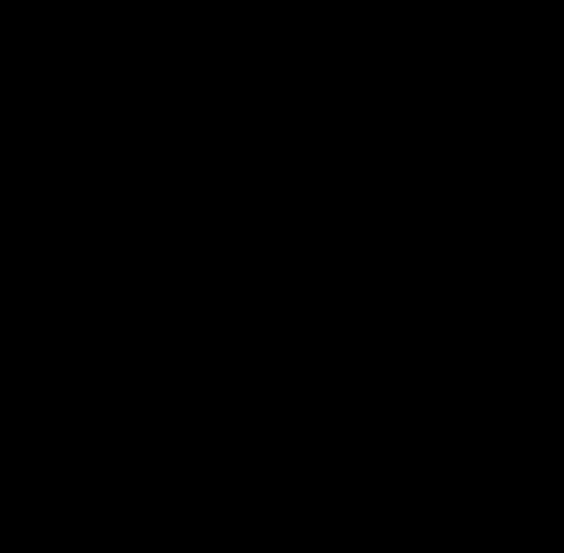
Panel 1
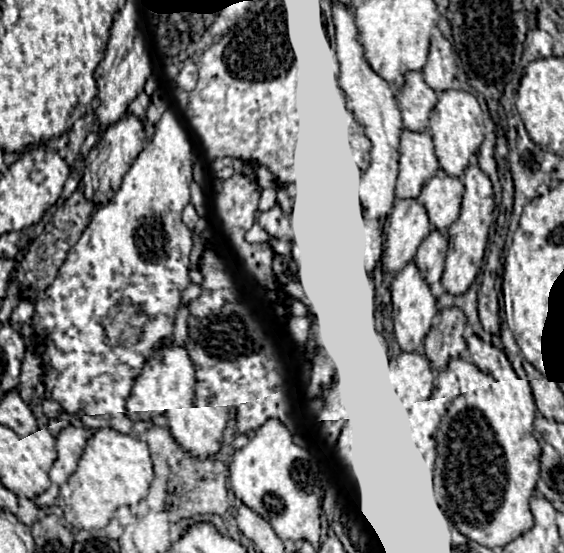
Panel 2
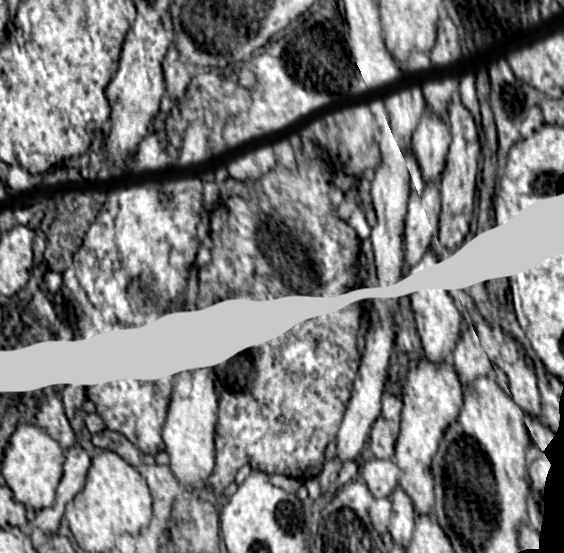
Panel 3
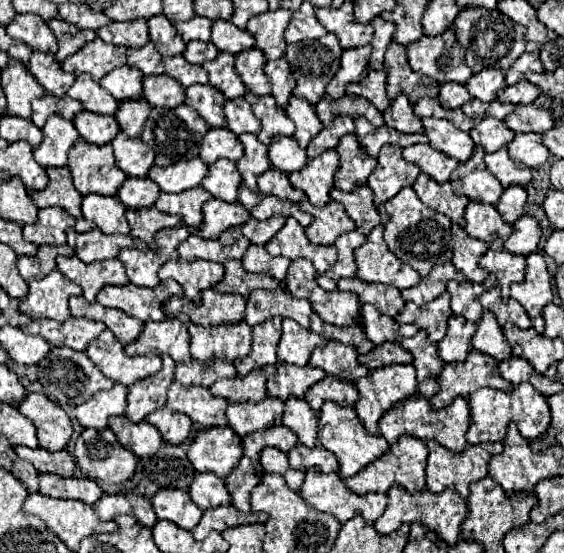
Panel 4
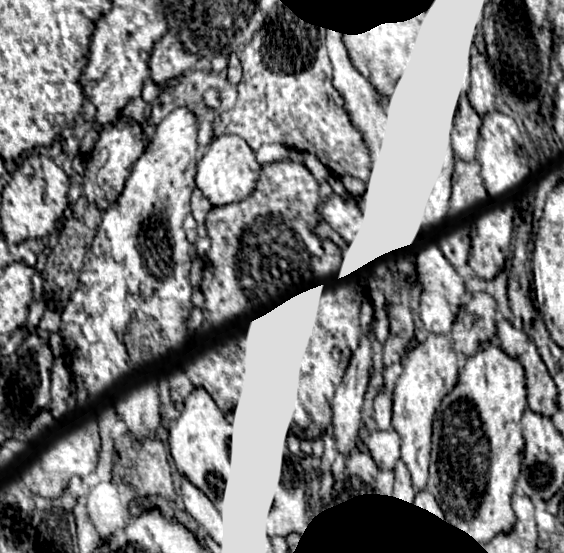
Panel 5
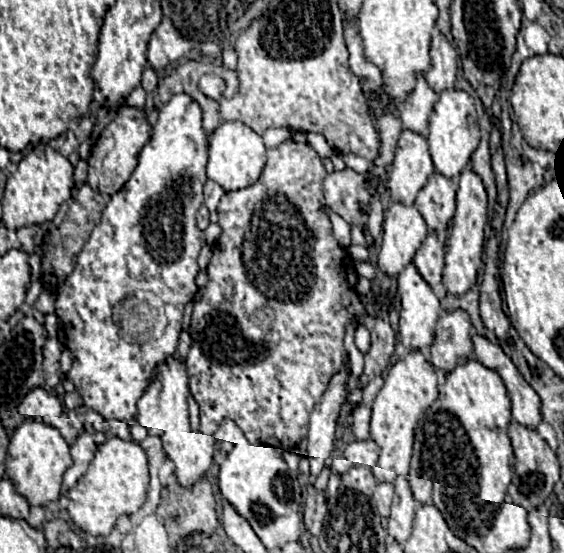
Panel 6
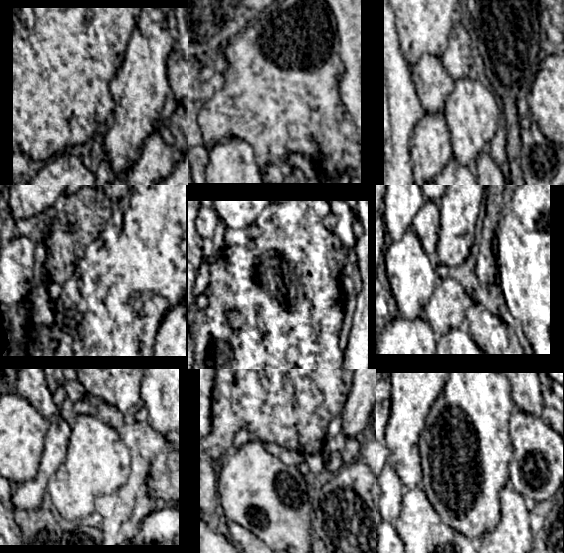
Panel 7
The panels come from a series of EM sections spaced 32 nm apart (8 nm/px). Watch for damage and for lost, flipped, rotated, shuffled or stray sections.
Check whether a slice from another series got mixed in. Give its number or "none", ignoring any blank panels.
4

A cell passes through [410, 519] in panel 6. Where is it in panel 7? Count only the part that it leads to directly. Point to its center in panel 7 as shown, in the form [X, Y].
[392, 487]

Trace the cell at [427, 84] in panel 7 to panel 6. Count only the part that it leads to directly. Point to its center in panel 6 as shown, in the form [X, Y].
[415, 110]

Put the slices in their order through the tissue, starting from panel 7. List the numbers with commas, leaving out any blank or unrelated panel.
7, 3, 2, 5, 6

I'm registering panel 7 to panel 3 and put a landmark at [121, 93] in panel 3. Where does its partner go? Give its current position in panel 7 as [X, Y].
[126, 88]

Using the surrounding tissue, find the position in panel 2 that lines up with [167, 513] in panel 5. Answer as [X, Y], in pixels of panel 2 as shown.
[219, 533]

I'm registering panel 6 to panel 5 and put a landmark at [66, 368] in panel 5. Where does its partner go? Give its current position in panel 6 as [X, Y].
[59, 345]

